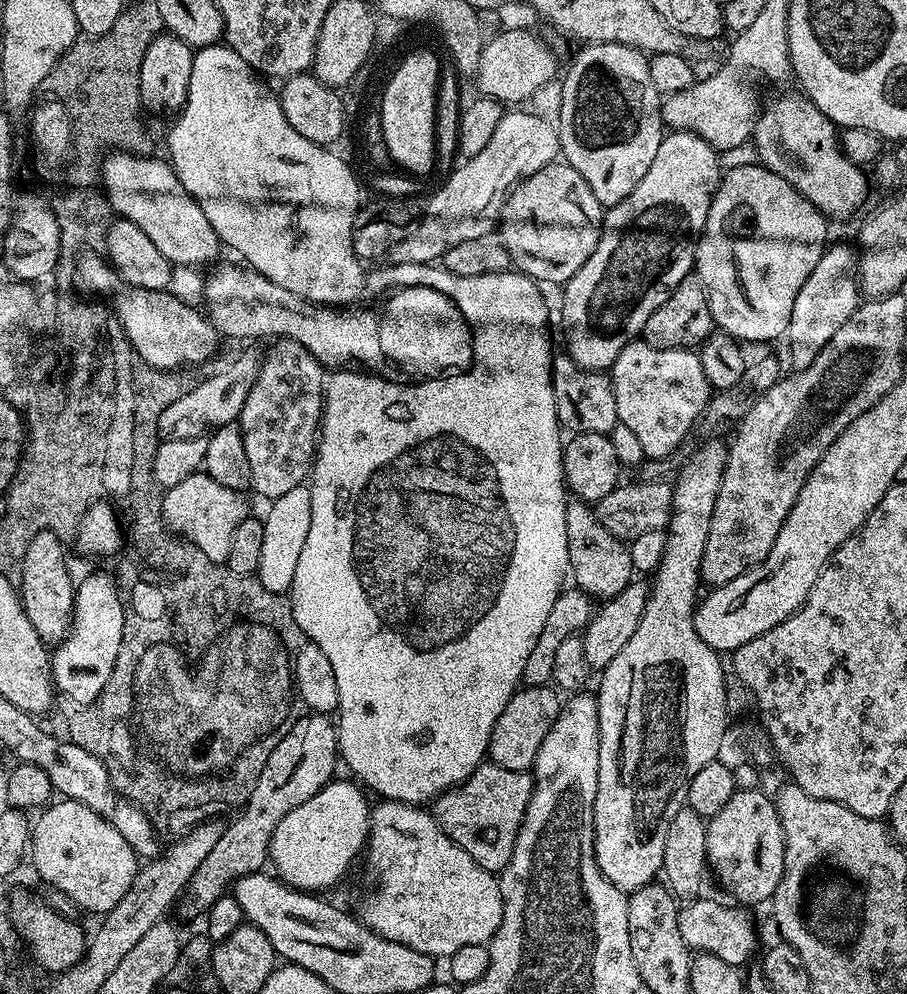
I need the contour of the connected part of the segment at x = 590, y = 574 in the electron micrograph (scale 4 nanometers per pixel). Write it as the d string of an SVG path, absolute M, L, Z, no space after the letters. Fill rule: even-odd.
M573 499L566 506L566 538L568 539L568 567L575 587L601 601L610 599L628 584L633 583L634 573L628 544L620 540L610 530L598 522L591 503ZM600 596L600 597L599 597Z

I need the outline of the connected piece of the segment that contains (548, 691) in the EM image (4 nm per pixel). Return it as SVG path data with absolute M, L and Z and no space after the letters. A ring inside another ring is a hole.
M521 687L510 702L506 702L506 710L498 714L498 722L494 722L487 759L498 766L506 766L506 770L529 771L538 758L538 746L542 746L546 734L550 734L550 726L554 726L561 707L562 696L555 687Z

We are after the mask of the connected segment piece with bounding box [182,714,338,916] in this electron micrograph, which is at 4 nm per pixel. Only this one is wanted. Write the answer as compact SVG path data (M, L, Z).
M328 714L304 715L296 719L294 726L286 734L286 738L282 738L282 742L278 742L278 746L274 746L274 750L270 750L270 758L266 758L266 766L262 770L262 774L258 774L258 782L254 786L250 798L245 802L244 807L231 817L233 820L224 824L222 838L218 838L214 850L210 850L210 854L206 854L206 858L202 858L202 866L198 866L198 870L192 875L192 880L188 883L186 895L182 900L182 904L188 907L190 915L196 916L199 912L200 915L207 913L208 908L214 906L214 902L218 902L218 898L225 895L236 881L241 880L243 876L261 871L269 863L268 847L278 822L282 822L282 818L286 818L286 814L290 814L290 810L294 810L294 806L302 806L302 802L306 802L306 798L314 798L314 794L318 794L318 790L331 784L337 775L338 728L333 717Z

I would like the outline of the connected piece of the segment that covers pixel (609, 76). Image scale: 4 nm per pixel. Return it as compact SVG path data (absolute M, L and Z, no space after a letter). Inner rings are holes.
M588 44L581 48L584 49L573 58L560 88L559 155L563 163L586 178L586 186L594 190L600 204L611 206L622 202L642 182L642 174L650 170L650 162L654 162L654 154L662 146L666 135L660 109L662 94L654 86L649 57L640 49L625 44Z

